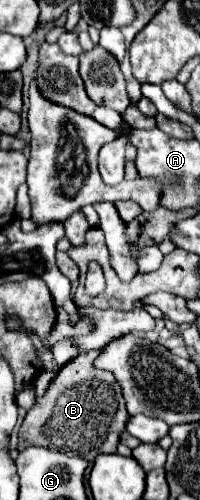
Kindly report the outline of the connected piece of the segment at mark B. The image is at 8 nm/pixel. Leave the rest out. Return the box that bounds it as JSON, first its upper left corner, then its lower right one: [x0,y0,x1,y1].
[20,350,130,462]

